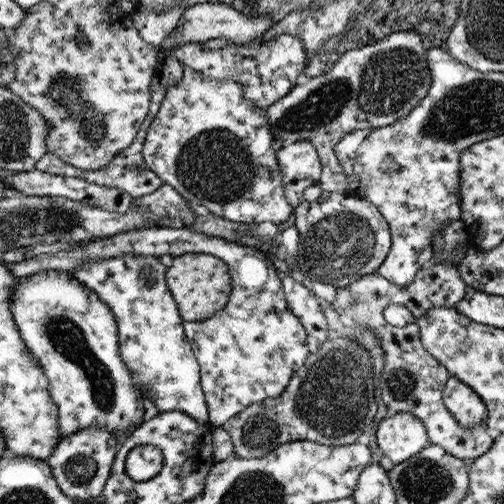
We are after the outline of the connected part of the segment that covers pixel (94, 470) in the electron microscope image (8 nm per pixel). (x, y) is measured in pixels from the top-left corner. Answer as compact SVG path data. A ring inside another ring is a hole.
M88 427L80 429L74 434L59 437L53 453L46 459L52 469L58 488L66 496L78 500L89 501L100 496L107 478L110 476L119 443L117 434L107 431L105 427Z

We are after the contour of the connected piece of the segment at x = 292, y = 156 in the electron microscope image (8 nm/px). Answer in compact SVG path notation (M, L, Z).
M306 139L284 145L276 156L288 202L296 208L303 201L304 190L317 184L321 177L320 157L314 145Z

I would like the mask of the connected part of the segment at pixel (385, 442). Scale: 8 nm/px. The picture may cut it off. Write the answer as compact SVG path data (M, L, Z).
M408 412L384 417L376 430L380 454L397 465L422 452L430 442L422 421Z

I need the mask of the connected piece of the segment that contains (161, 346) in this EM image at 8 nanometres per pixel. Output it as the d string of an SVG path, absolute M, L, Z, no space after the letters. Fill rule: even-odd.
M123 254L122 256L107 256L106 258L89 258L88 261L84 261L82 265L78 265L78 267L74 267L74 271L72 271L73 276L82 283L84 286L88 286L90 291L94 292L94 295L98 295L98 299L104 303L104 305L108 305L110 307L111 313L114 315L116 323L118 323L118 337L120 338L119 351L122 362L126 364L129 368L133 376L134 382L138 384L138 388L142 390L141 394L148 396L148 399L153 403L153 409L159 412L166 411L180 411L186 414L189 414L192 418L195 418L198 422L206 423L208 420L208 407L206 407L206 395L201 387L201 372L200 365L192 352L190 341L188 341L188 337L186 337L186 333L184 333L184 320L180 316L178 311L176 302L173 300L172 294L170 290L168 290L168 285L166 285L165 273L168 267L168 258L162 256L144 256L142 254Z

